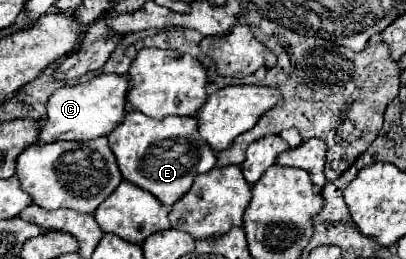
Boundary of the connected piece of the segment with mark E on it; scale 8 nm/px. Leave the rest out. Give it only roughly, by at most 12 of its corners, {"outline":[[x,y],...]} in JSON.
{"outline":[[126,114],[108,140],[124,180],[168,206],[212,170],[196,116]]}

